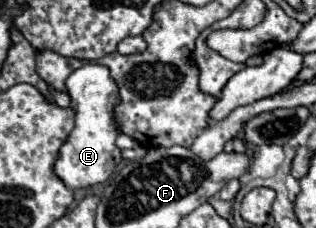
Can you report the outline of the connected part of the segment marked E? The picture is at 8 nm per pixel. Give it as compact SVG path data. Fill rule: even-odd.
M86 63L66 79L66 91L70 97L70 107L76 111L76 125L68 141L60 149L54 171L68 189L82 189L104 183L112 175L112 157L114 169L122 159L120 149L116 147L116 137L122 131L114 115L118 103L122 101L118 99L118 85L110 77L108 67L98 63Z

